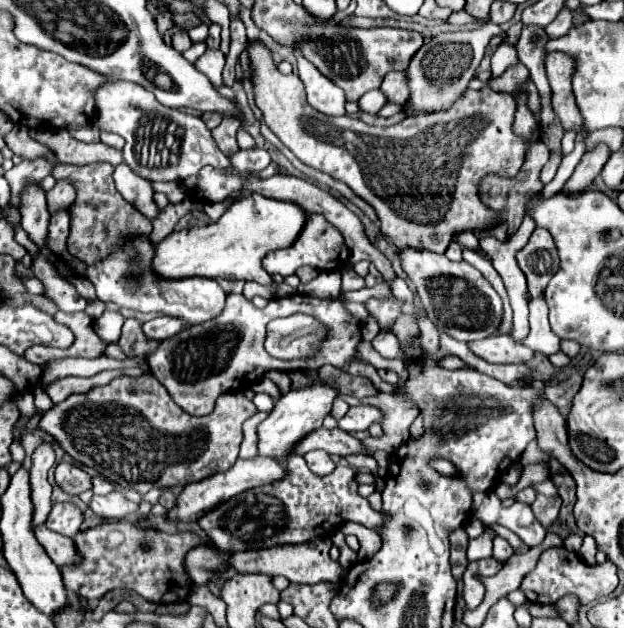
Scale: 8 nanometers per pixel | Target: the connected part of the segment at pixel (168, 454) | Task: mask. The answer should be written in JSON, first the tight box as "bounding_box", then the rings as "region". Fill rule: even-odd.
{"bounding_box":[39,376,255,494],"region":[[[117,376],[109,384],[95,386],[85,394],[71,394],[65,402],[57,404],[41,418],[39,430],[53,436],[53,440],[81,466],[93,468],[103,478],[123,488],[133,488],[139,494],[145,494],[151,488],[185,486],[189,482],[199,482],[211,474],[229,470],[239,456],[239,444],[243,440],[241,424],[255,412],[255,404],[239,390],[235,394],[221,394],[211,414],[191,416],[171,400],[165,386],[155,378]]]}

